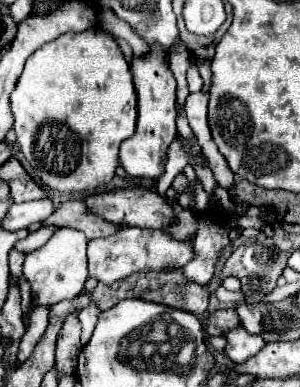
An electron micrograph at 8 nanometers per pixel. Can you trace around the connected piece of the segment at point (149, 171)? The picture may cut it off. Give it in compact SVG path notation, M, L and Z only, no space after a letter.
M156 42L150 44L146 54L132 56L130 72L138 96L138 126L134 136L120 144L120 164L130 176L158 180L164 172L166 150L176 138L176 80L168 68L168 52Z

